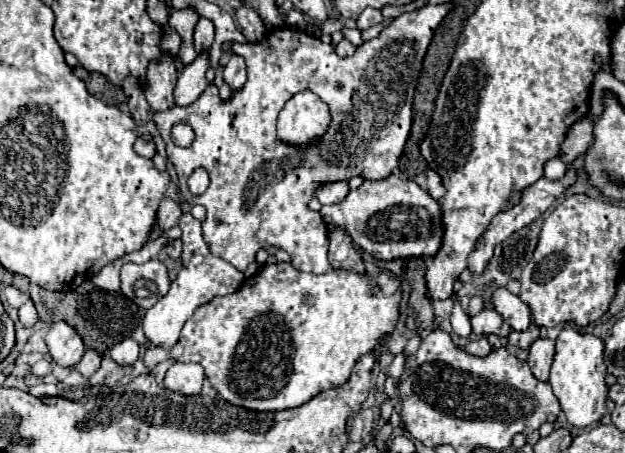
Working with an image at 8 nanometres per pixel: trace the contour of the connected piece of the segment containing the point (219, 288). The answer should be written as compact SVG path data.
M189 212L179 218L179 228L183 230L183 270L177 274L177 278L171 284L171 290L153 306L147 310L143 318L143 332L145 338L151 342L151 346L161 346L161 348L173 348L181 340L181 328L187 322L187 318L193 316L193 312L211 302L215 296L225 296L233 294L245 280L243 272L239 272L235 266L225 262L223 258L217 258L209 252L207 242L203 240L201 234L201 222L195 220Z

